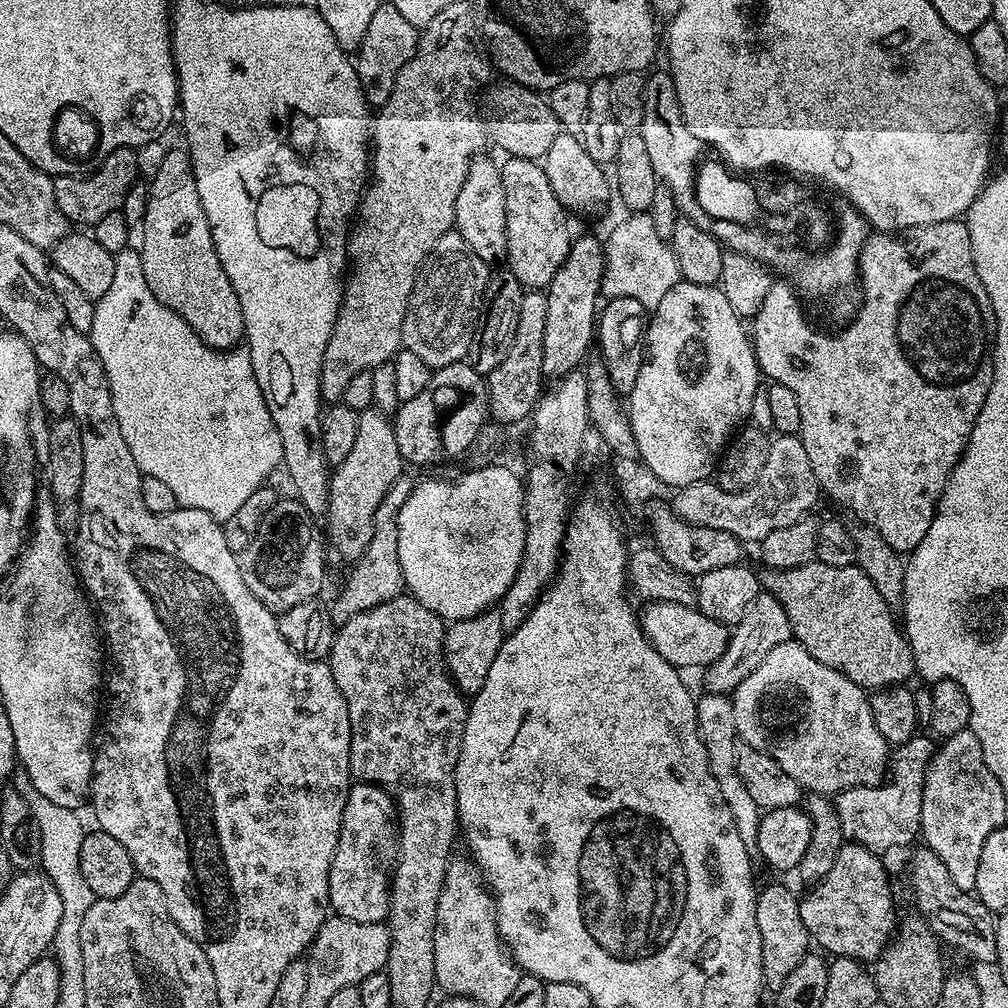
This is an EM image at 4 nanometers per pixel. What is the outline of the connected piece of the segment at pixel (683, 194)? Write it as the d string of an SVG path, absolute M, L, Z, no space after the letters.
M667 71L655 72L644 81L644 121L638 131L642 142L646 142L657 181L670 190L677 209L687 219L699 221L702 213L696 197L696 170L702 160L702 145L686 126L671 75Z

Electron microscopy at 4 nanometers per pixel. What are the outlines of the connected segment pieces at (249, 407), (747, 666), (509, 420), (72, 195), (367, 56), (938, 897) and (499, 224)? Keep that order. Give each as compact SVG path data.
M129 246L114 255L114 278L110 282L110 290L102 294L100 300L95 301L94 326L90 333L90 339L102 366L106 370L106 378L110 382L110 398L114 402L114 418L118 418L118 427L122 430L122 438L126 438L126 446L130 446L130 454L134 454L134 462L137 469L143 475L162 478L166 486L174 493L177 505L182 508L193 508L194 510L206 510L215 520L223 522L230 518L265 483L264 480L277 467L282 464L282 453L280 450L280 435L274 426L274 418L270 418L270 410L266 406L266 398L258 386L258 378L254 378L252 359L247 347L237 346L227 350L211 348L194 329L182 319L174 310L162 306L158 298L146 286L146 274L142 274L142 258L135 247Z
M761 591L760 596L754 598L754 602L746 610L746 614L742 614L742 618L731 629L722 658L707 665L707 691L721 694L735 692L737 686L746 678L746 674L758 670L758 662L762 662L762 658L766 658L766 654L774 650L774 646L784 644L790 639L793 639L792 627L790 618L786 618L782 602L778 602L778 598L774 598L769 592Z
M525 291L522 306L518 306L518 322L506 358L502 358L494 371L487 373L488 410L491 419L499 424L512 426L519 420L527 421L542 395L543 384L546 384L542 370L542 338L546 338L547 301L547 291Z
M131 148L114 150L101 162L99 168L87 176L61 174L53 179L54 198L58 202L58 210L62 210L64 217L73 225L91 226L98 222L105 214L123 209L126 194L137 183L136 176L137 153Z
M382 2L378 6L374 19L366 29L366 38L362 38L362 46L354 54L358 82L364 91L365 100L373 109L380 109L388 101L402 66L406 66L406 62L410 62L419 42L418 29L410 22L406 22L406 18L392 3Z
M926 846L912 856L908 864L908 876L912 879L912 888L916 891L916 904L925 917L931 918L937 925L945 924L954 931L949 934L948 940L960 951L965 952L972 960L980 964L992 964L996 958L996 921L997 917L972 892L964 892L960 889L954 878L946 871L946 865L942 858L934 854Z
M480 154L472 161L466 174L466 182L462 182L462 190L458 190L456 203L455 231L489 266L500 266L508 259L508 239L506 238L506 190L502 186L500 164L490 157Z

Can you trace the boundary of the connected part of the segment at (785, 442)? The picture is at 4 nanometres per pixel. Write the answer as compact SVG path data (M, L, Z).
M777 435L771 441L766 466L758 478L746 490L740 492L724 492L719 485L711 479L699 480L690 486L673 491L670 503L674 514L678 514L688 524L696 528L713 528L722 530L726 534L734 534L742 542L758 542L770 534L770 530L778 530L778 526L790 526L790 522L803 520L809 515L808 512L816 504L816 496L821 495L820 485L814 478L814 470L810 470L810 458L806 455L806 446L802 446L799 435L791 436Z

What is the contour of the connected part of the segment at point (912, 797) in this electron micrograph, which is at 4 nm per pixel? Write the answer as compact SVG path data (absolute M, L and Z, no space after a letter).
M917 734L899 745L898 752L904 757L897 764L895 761L894 768L900 771L900 777L893 784L858 786L835 793L834 803L845 841L877 854L885 854L891 848L900 848L920 836L924 779L928 773L928 764L938 747L937 741L931 735L928 736Z

